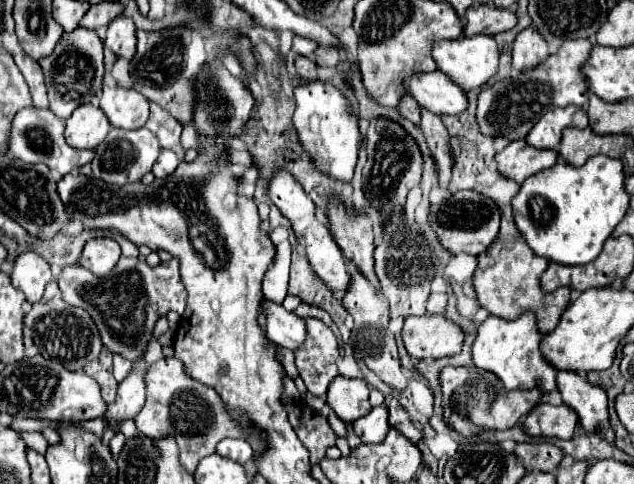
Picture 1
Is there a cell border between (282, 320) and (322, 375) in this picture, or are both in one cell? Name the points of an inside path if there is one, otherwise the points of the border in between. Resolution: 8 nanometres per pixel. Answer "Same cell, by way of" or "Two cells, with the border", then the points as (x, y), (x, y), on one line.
Two cells, with the border (294, 352), (296, 352), (296, 349), (300, 348), (300, 345), (303, 345), (305, 343), (307, 337), (305, 319)

